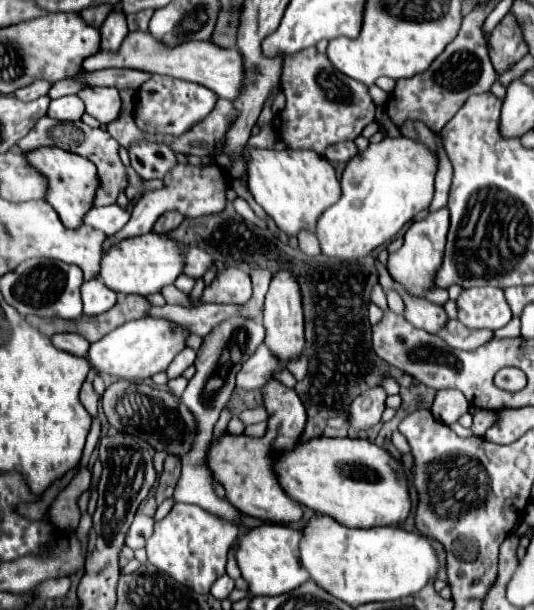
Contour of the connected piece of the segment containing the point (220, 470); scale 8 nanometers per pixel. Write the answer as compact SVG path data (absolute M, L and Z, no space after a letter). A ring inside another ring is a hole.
M278 380L268 382L262 387L265 408L270 414L268 430L262 438L248 436L224 436L218 444L212 444L208 450L208 466L214 472L214 480L222 482L226 488L226 500L232 502L242 514L258 518L262 522L274 524L298 524L302 522L304 510L296 500L292 500L278 482L274 472L274 464L282 452L294 450L300 444L300 436L304 432L308 414L298 394L290 388L284 388Z

